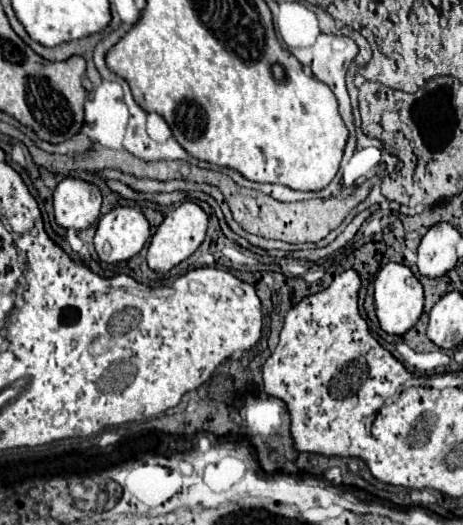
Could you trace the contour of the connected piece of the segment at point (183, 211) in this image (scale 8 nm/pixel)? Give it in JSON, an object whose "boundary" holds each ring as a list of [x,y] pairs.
{"boundary":[[[191,201],[181,203],[179,207],[175,207],[163,219],[163,223],[157,227],[155,235],[151,237],[149,251],[147,251],[149,269],[153,269],[155,273],[171,271],[175,265],[179,265],[181,261],[185,261],[189,255],[193,255],[197,251],[197,247],[205,239],[205,233],[207,233],[207,215],[205,215],[205,211],[197,203],[191,203]]]}

